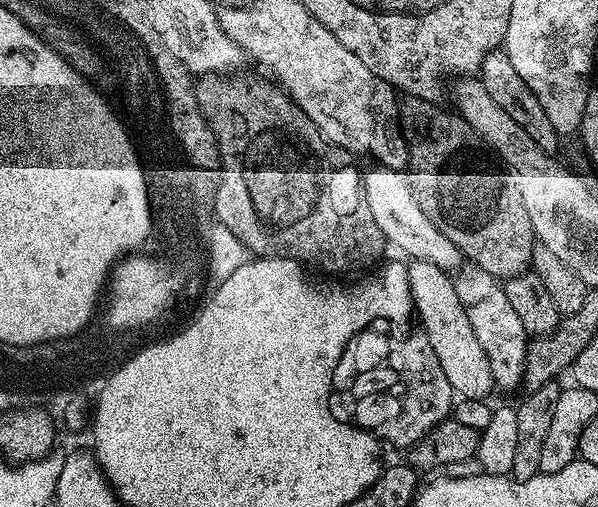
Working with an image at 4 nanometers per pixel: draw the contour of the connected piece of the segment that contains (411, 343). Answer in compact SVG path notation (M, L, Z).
M417 329L414 335L406 334L398 342L393 360L400 371L399 379L405 382L401 391L401 412L396 421L384 425L380 438L393 447L408 449L418 443L424 435L431 433L435 425L450 418L455 406L455 396L451 381L447 381L443 368L439 366L439 357L435 357L435 348L431 346L431 341L427 341L424 330Z

